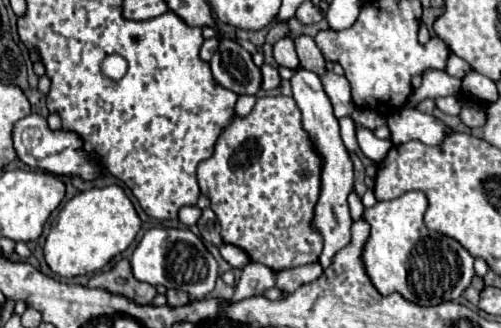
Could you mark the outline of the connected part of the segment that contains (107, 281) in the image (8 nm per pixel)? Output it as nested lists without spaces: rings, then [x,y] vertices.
[[[121,259],[113,265],[113,269],[105,273],[97,273],[89,279],[89,287],[103,287],[111,293],[125,295],[139,303],[151,303],[157,295],[155,287],[149,283],[141,283],[131,273],[131,263],[127,259]]]

